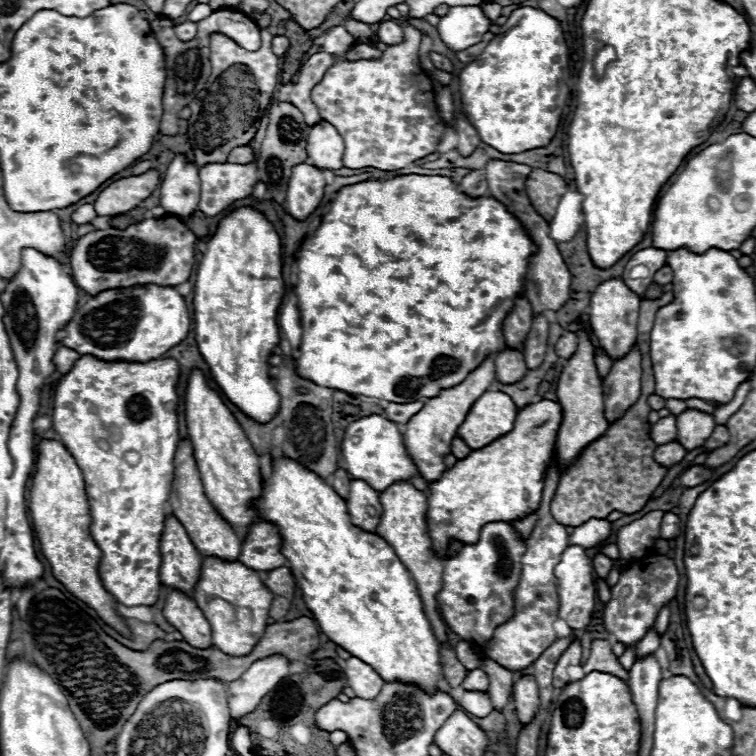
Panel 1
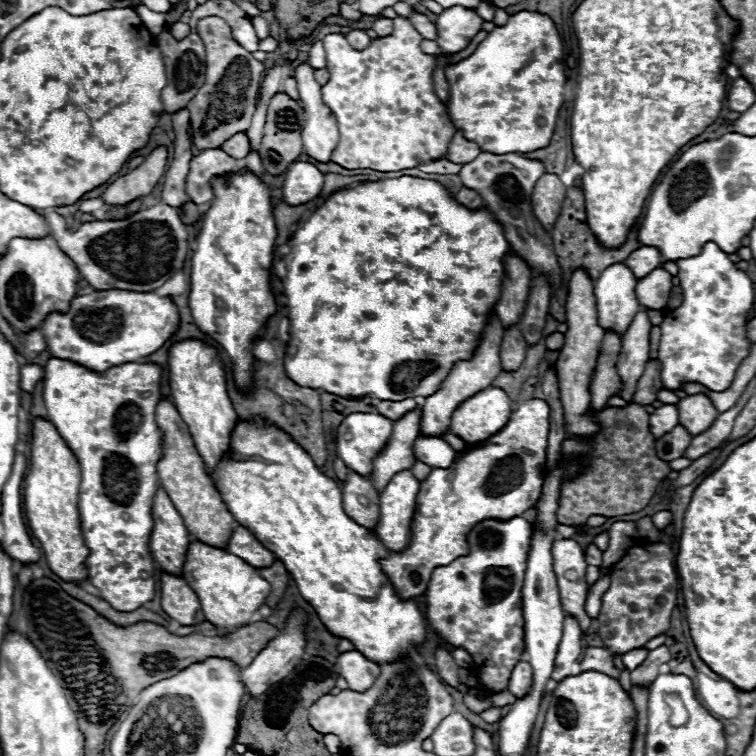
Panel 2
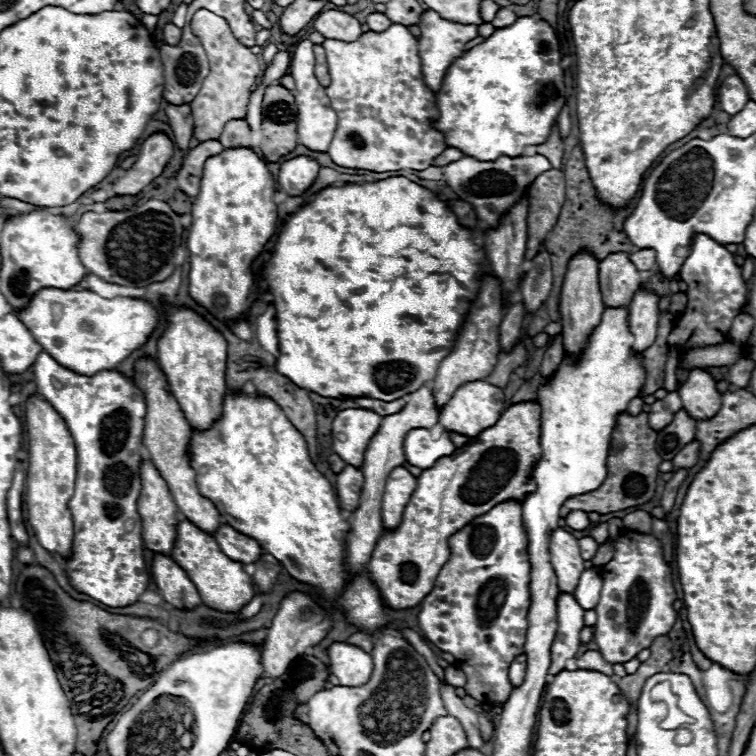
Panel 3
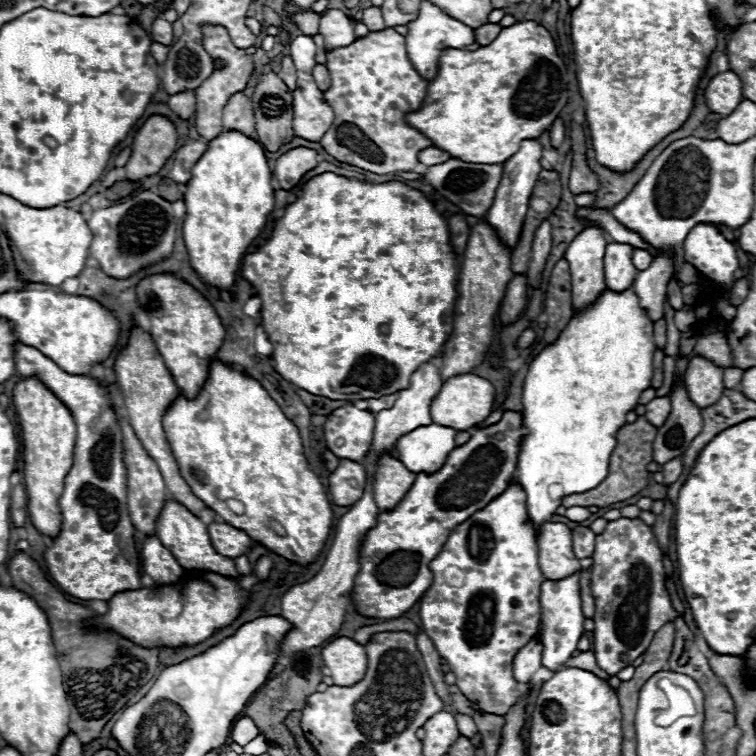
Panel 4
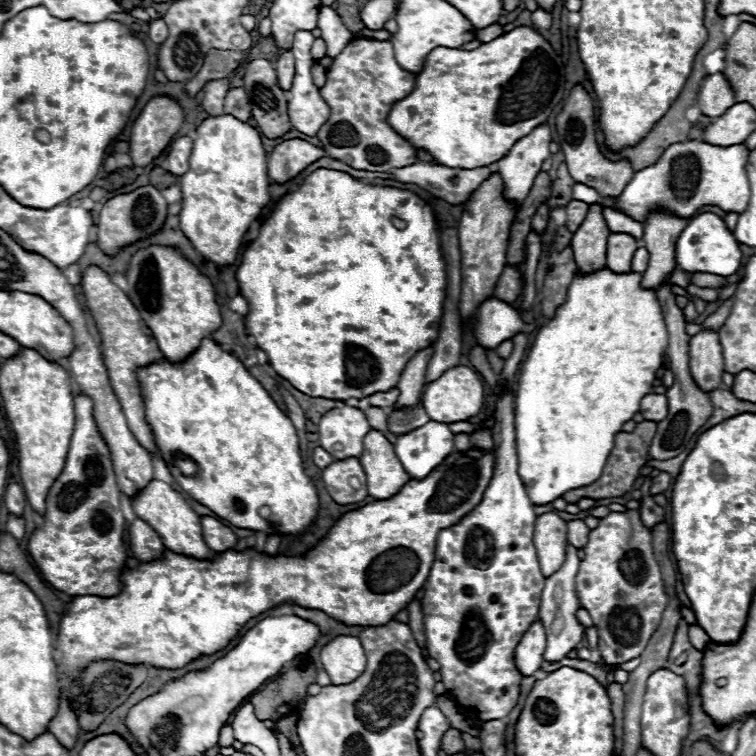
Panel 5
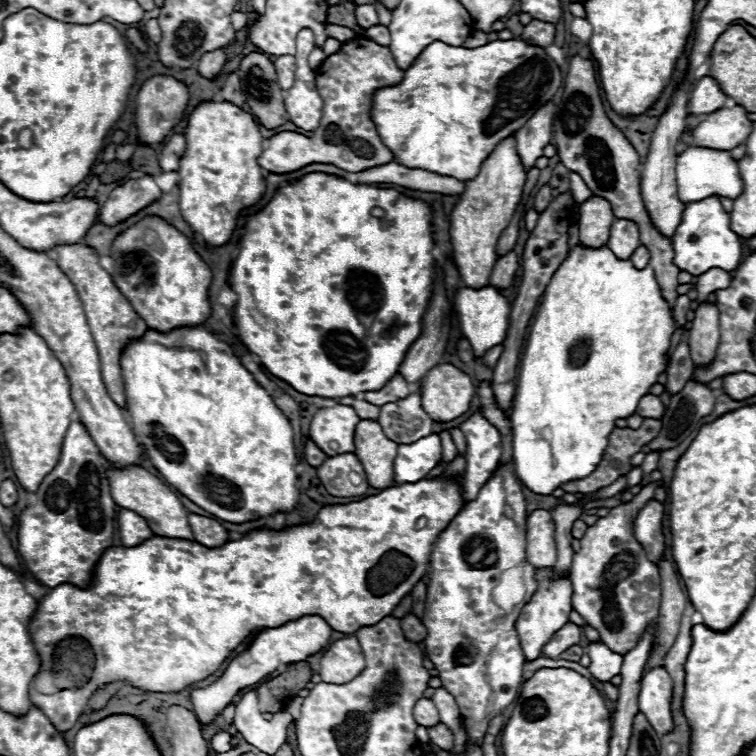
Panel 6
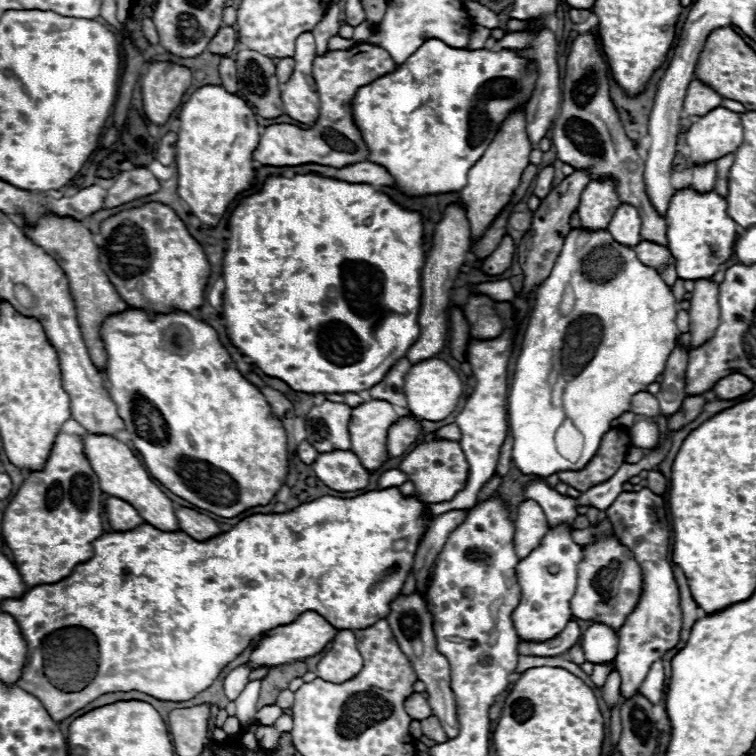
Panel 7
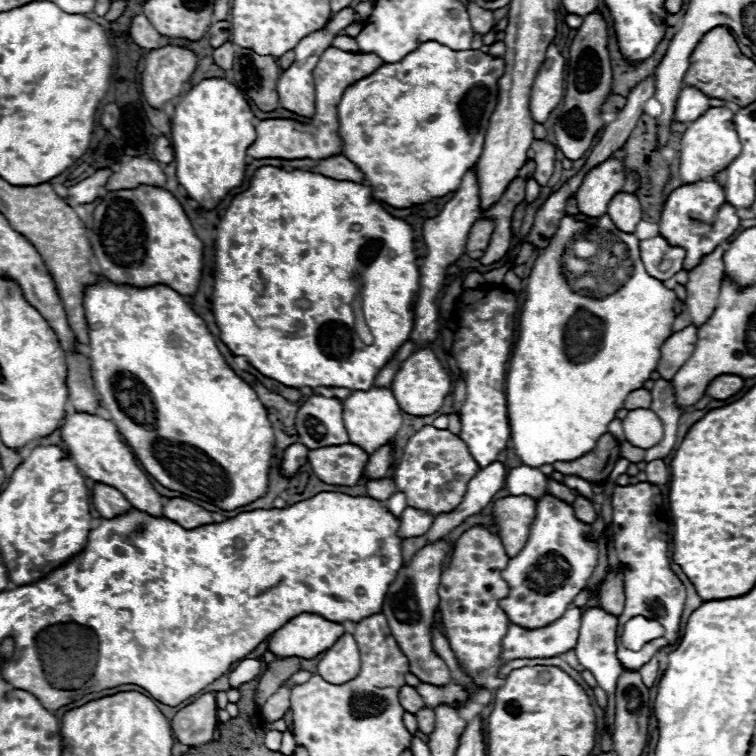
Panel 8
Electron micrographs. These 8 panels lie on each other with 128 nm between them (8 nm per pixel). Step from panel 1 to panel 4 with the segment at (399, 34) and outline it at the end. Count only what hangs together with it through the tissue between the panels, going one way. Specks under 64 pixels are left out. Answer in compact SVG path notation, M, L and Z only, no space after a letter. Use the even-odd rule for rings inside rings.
M366 8L364 10L364 16L362 16L362 22L368 26L368 30L372 32L378 32L378 30L384 30L386 24L384 24L384 18L382 18L382 10L380 8Z

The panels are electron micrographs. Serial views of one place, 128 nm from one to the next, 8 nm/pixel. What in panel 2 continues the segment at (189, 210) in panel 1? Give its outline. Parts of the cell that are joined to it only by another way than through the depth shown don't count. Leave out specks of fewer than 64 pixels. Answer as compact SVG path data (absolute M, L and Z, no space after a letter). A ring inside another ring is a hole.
M186 108L172 114L172 124L174 124L174 132L176 132L174 158L168 166L168 172L166 172L164 184L162 184L162 202L172 208L180 208L186 202L190 202L190 198L186 194L186 178L188 178L190 160L194 154L192 154L192 142L186 134L188 122L190 122L190 112Z

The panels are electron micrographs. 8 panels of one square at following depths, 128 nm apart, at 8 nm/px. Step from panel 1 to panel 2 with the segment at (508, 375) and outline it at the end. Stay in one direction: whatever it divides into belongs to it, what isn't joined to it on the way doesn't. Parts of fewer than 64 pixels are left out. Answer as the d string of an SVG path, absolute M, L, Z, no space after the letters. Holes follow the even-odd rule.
M514 326L506 330L502 346L500 346L500 364L504 372L516 372L526 358L526 342L520 334L520 328Z

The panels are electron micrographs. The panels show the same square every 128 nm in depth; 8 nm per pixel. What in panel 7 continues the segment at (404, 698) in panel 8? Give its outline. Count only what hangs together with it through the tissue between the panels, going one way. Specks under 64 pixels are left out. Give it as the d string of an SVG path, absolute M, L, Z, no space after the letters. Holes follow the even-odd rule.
M414 692L406 700L406 712L412 716L412 720L424 720L424 718L432 716L432 708L428 706L428 700L418 692Z

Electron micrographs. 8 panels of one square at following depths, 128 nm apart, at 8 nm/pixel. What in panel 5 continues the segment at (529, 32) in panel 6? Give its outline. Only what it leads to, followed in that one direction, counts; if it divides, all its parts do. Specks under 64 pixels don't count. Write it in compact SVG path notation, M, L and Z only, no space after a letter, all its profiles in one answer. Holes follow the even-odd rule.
M536 8L536 10L532 12L532 26L534 26L536 30L548 30L550 24L552 24L552 14L550 14L550 12L546 12L546 10L542 10L542 8Z

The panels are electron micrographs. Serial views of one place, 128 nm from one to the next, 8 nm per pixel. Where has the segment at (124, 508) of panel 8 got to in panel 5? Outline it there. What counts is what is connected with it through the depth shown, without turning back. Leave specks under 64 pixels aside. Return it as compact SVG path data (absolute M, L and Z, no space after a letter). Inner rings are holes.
M136 518L130 524L130 552L140 562L152 562L158 560L164 554L164 544L160 536L140 518Z

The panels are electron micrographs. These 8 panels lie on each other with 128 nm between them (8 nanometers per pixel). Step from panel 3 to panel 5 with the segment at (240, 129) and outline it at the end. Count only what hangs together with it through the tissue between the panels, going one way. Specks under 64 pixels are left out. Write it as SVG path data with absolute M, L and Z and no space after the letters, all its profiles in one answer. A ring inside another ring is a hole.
M232 88L224 100L224 114L232 114L242 122L252 120L252 110L248 108L248 96L244 88Z

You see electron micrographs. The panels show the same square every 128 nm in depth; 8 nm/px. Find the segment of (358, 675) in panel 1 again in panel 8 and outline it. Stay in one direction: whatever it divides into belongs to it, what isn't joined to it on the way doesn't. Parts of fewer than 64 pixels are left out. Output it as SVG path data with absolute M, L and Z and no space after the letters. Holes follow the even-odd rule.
M344 632L318 662L318 674L330 684L344 684L358 676L360 652L352 634Z

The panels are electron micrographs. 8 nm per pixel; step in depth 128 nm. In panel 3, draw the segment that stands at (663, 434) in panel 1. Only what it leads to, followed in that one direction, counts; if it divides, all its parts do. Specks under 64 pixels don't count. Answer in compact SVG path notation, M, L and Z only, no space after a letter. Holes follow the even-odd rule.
M668 392L668 396L666 398L662 398L662 400L656 400L654 404L652 404L652 410L650 410L650 428L652 430L662 430L662 428L666 428L672 420L674 420L674 416L676 416L676 412L682 408L682 402L680 402L680 396L678 396L678 392Z

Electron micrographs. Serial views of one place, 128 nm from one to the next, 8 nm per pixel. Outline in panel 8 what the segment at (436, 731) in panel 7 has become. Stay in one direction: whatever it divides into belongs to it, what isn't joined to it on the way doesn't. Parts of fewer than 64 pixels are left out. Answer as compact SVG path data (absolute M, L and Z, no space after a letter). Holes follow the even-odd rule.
M424 708L424 710L420 710L420 712L416 714L416 718L418 718L418 728L420 728L420 732L432 734L432 730L434 730L434 710Z

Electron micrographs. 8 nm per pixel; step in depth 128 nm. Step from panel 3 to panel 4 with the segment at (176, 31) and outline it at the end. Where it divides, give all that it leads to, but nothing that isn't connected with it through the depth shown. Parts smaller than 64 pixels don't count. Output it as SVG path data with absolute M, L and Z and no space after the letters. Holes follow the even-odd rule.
M162 18L154 20L150 36L152 36L154 42L160 42L160 44L164 44L164 46L170 46L170 44L174 42L174 30L172 30L172 24L166 22L166 20L162 20Z

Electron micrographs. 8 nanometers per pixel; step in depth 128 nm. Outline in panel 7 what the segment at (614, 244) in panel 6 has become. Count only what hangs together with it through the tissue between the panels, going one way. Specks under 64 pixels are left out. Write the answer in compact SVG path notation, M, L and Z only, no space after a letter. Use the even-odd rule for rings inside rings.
M620 204L608 224L608 232L612 234L612 238L628 248L634 248L640 244L640 216L636 212L636 208L628 206L628 204Z

